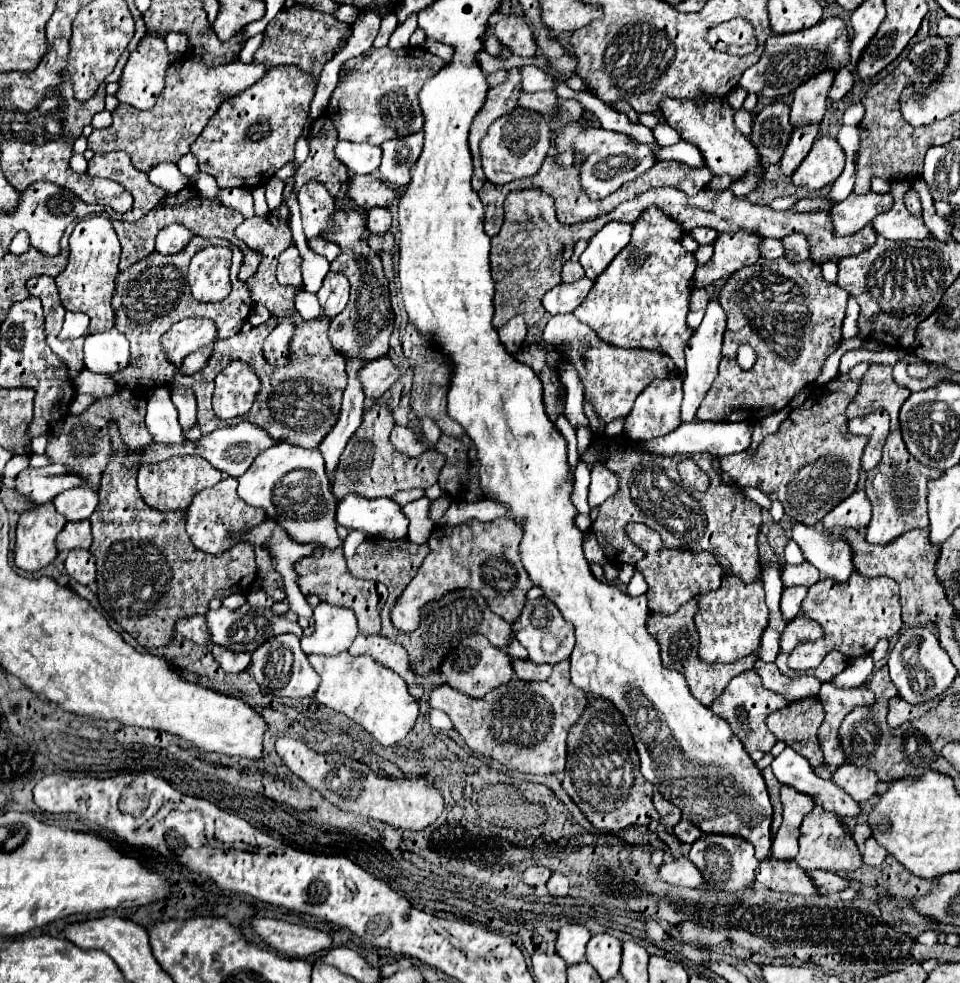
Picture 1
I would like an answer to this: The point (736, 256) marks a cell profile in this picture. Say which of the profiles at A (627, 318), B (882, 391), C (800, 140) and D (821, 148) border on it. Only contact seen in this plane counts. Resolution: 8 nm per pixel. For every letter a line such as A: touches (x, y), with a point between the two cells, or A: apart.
A: touches (692, 275)
B: apart
C: apart
D: apart

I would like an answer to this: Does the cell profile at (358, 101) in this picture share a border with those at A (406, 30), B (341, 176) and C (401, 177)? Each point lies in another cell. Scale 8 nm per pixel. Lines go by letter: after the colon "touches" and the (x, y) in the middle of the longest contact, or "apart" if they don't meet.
A: touches (397, 48)
B: touches (333, 123)
C: touches (401, 137)

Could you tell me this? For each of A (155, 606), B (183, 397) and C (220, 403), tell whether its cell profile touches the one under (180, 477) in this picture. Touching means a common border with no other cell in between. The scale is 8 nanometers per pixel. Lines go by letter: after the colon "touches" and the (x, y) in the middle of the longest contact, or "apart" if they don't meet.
A: touches (145, 500)
B: apart
C: apart

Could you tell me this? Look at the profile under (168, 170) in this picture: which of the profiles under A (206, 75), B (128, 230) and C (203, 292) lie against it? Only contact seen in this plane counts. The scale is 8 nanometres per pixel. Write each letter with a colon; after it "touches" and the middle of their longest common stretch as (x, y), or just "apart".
A: touches (160, 163)
B: touches (177, 192)
C: apart

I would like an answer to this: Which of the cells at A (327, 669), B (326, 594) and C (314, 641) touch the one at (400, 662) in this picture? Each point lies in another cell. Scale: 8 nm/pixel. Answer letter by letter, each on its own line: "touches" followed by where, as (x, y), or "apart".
A: touches (387, 667)
B: touches (368, 634)
C: touches (352, 641)

